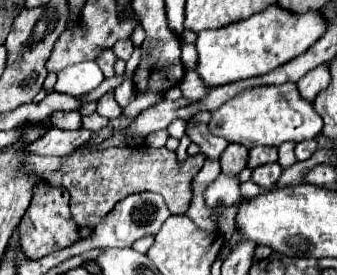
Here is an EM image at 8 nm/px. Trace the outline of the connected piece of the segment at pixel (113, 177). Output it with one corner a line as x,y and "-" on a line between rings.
140,144
132,148
124,146
106,150
76,150
64,158
28,154
20,172
42,174
42,178
54,186
64,186
70,192
70,212
74,222
78,226
94,228
122,198
144,190
162,194
172,214
186,214
192,200
192,178
200,172
204,160
204,154
196,154
188,156
184,162
178,162
176,152
168,148
150,148

